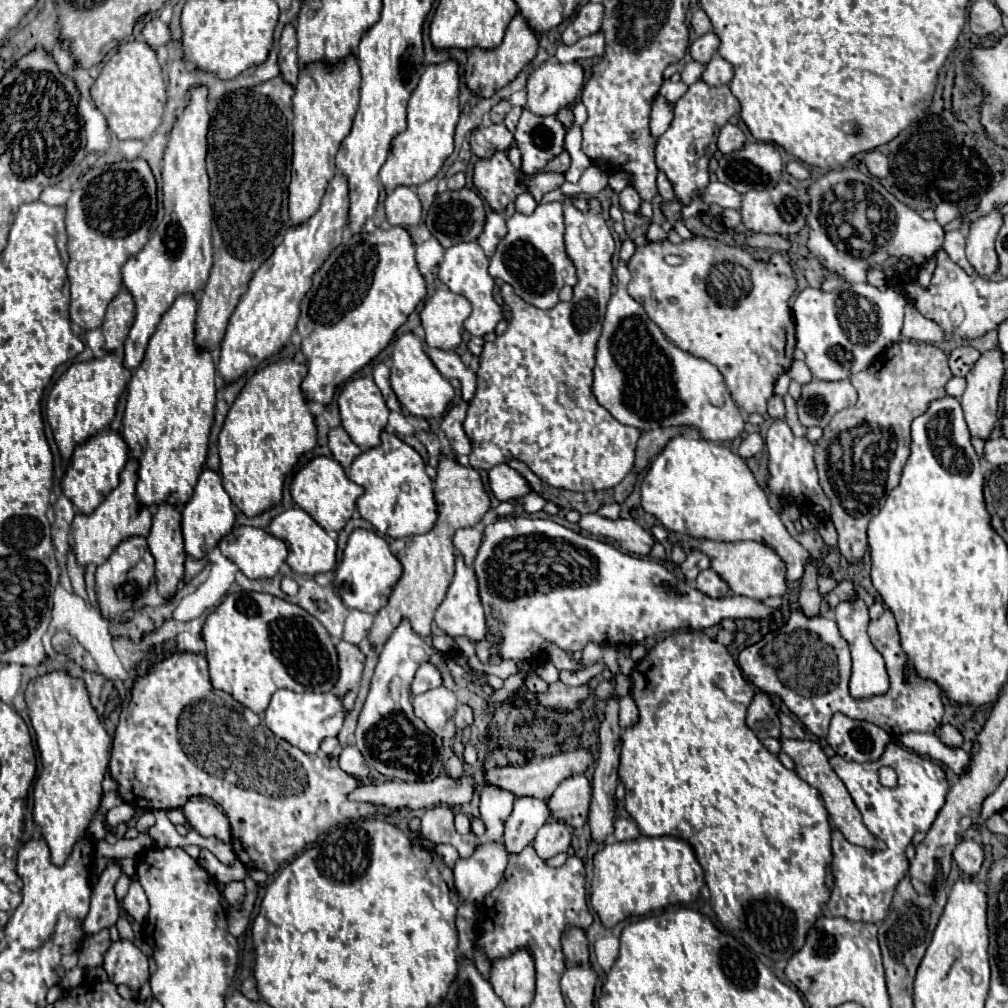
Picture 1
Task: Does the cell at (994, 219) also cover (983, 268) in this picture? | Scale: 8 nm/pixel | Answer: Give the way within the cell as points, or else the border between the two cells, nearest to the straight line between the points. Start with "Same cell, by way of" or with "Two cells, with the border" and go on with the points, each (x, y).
Same cell, by way of (978, 256)

